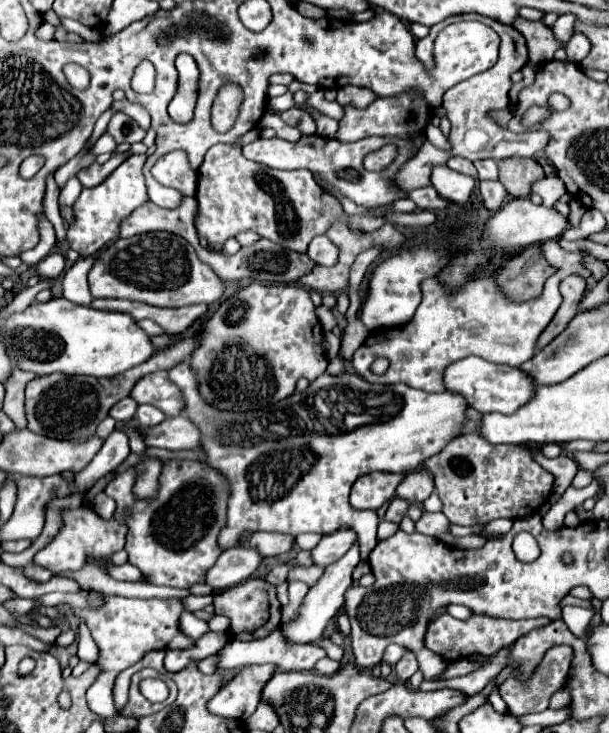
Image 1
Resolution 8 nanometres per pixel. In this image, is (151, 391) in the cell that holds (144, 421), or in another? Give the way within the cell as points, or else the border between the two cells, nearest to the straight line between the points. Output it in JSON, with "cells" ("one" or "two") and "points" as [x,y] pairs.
{"cells":"two","points":[[138,404],[155,405],[155,407],[161,409],[161,411],[164,414],[167,414],[167,417]]}

